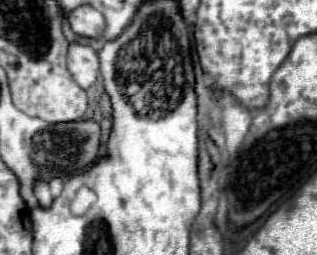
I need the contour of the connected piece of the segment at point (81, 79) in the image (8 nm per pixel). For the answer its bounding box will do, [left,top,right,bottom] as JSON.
[67,43,99,89]

